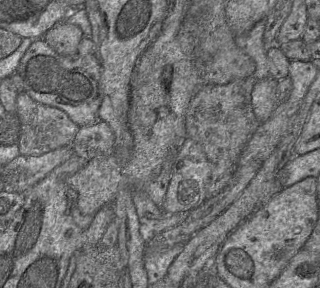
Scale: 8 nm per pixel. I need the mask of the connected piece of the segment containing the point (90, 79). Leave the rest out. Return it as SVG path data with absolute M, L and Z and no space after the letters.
M36 39L21 59L17 72L23 79L25 92L36 102L61 109L79 127L101 121L98 117L102 101L99 90L101 64L92 53L88 55L63 56L55 52L44 39Z

